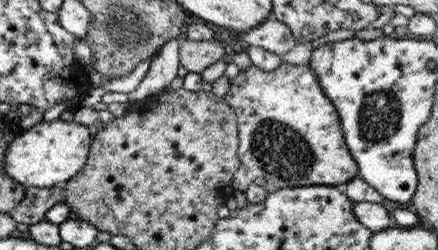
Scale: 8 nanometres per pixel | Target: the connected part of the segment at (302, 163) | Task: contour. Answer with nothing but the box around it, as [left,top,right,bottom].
[223,62,357,193]

